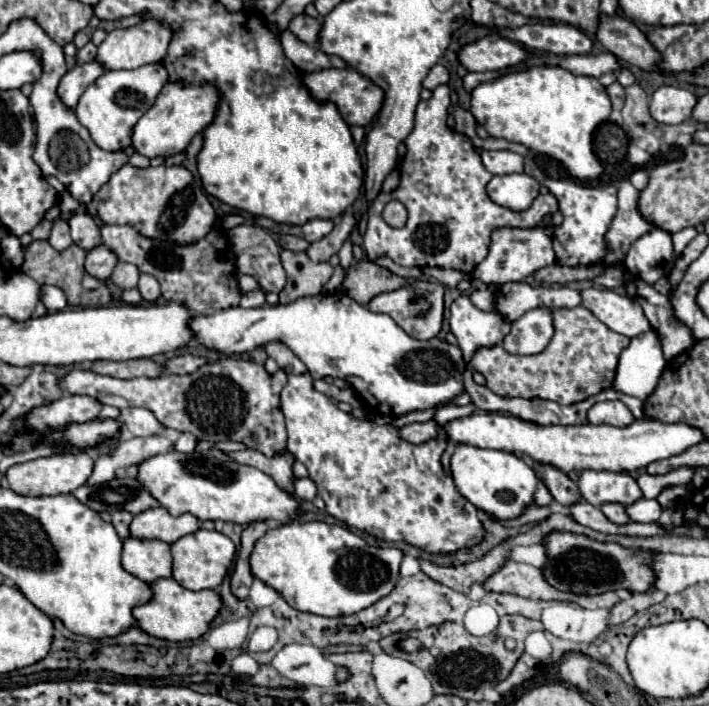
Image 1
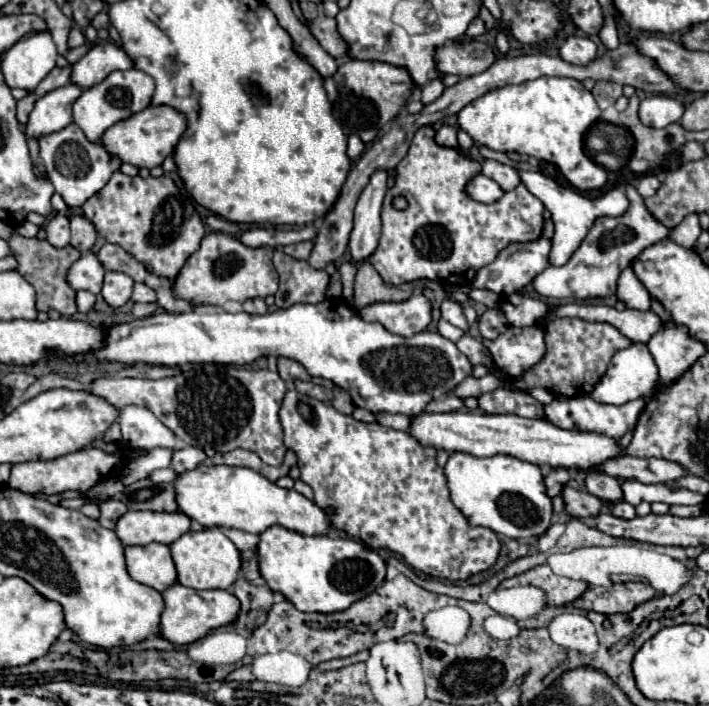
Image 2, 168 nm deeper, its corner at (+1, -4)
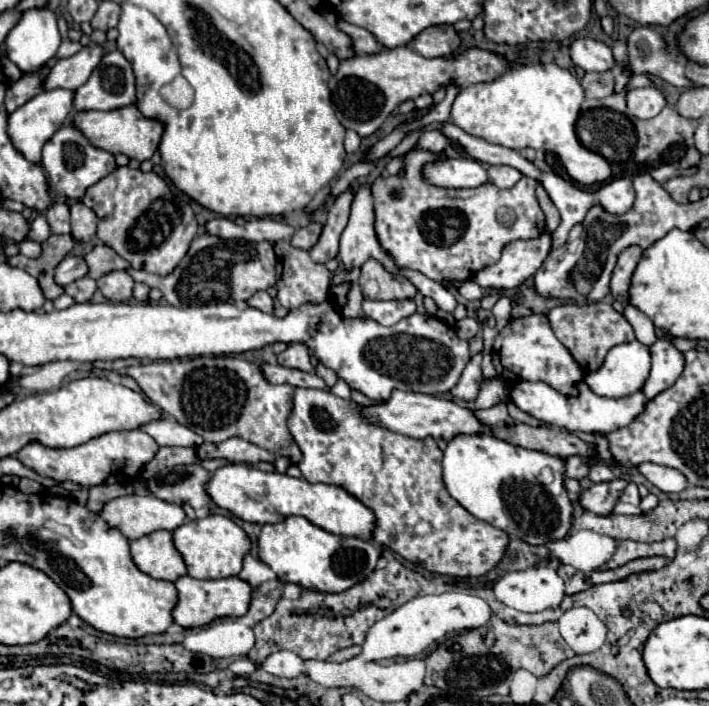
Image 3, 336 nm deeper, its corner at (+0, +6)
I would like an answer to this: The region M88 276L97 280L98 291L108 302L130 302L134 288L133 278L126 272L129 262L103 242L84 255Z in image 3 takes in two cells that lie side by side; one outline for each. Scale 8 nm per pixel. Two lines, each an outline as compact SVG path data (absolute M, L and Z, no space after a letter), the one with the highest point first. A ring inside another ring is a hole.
M97 241L95 247L84 255L84 260L88 266L88 276L96 280L111 271L127 270L130 267L128 261L100 241Z
M126 270L111 271L97 280L98 291L108 302L130 302L134 288L133 278Z

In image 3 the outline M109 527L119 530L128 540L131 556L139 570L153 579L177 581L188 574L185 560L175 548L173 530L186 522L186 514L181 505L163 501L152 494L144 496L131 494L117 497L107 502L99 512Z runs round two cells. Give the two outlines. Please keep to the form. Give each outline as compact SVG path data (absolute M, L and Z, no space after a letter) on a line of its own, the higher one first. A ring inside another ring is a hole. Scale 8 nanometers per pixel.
M131 494L111 499L103 506L99 515L109 527L119 530L128 540L140 539L143 535L159 530L173 532L186 522L186 514L181 505L163 501L152 494Z
M167 530L154 531L149 533L149 535L143 535L140 539L130 540L129 546L135 565L143 573L153 577L153 579L174 582L179 577L188 574L185 560L183 560L179 550L175 548L172 532Z

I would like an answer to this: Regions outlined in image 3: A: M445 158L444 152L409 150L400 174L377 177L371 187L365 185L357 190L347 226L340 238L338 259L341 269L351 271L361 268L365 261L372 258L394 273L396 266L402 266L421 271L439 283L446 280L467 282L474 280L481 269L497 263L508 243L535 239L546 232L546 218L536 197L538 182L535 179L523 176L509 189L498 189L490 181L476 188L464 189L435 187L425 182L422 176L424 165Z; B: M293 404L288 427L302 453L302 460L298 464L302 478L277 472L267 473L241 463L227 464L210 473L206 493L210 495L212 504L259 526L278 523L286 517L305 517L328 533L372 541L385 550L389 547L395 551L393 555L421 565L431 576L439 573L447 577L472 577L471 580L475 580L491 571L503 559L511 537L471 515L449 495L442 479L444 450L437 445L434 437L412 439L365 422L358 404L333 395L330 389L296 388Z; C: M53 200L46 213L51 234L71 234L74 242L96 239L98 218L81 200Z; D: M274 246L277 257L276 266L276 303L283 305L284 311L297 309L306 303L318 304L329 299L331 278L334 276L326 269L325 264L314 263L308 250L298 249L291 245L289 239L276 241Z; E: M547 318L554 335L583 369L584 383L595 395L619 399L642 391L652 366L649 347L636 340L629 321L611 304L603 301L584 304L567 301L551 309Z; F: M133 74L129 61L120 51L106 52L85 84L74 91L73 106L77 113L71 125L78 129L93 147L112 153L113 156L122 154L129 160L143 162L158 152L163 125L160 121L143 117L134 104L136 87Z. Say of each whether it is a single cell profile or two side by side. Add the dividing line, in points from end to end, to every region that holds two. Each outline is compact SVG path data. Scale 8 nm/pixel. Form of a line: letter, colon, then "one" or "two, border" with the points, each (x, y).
A: two, border (370, 187), (374, 210), (373, 225), (378, 243), (396, 265)
B: two, border (302, 478), (313, 483), (338, 484), (361, 500), (374, 514), (375, 525), (371, 540)
C: two, border (70, 203), (69, 218), (70, 233)
D: one
E: two, border (635, 340), (613, 346), (604, 356), (603, 362), (595, 370), (584, 374)
F: two, border (133, 104), (126, 104), (105, 111), (95, 109), (77, 110)

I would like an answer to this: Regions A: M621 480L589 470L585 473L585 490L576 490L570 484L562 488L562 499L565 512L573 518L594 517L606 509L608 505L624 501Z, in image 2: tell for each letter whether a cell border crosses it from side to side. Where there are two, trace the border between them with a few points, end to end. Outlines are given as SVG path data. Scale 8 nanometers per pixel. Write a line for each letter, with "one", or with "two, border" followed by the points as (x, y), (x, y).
A: two, border (585, 490), (597, 496), (608, 504)

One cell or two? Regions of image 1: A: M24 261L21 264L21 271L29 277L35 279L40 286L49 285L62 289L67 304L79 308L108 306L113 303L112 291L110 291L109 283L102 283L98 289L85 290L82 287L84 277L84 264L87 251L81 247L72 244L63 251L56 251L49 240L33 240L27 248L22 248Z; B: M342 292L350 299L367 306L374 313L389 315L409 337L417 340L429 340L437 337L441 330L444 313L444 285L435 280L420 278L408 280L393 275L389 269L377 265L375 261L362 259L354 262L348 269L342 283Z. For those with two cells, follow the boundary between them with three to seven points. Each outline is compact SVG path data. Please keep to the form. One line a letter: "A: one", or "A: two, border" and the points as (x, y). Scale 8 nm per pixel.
A: one
B: two, border (408, 280), (398, 288), (380, 292), (365, 305)

